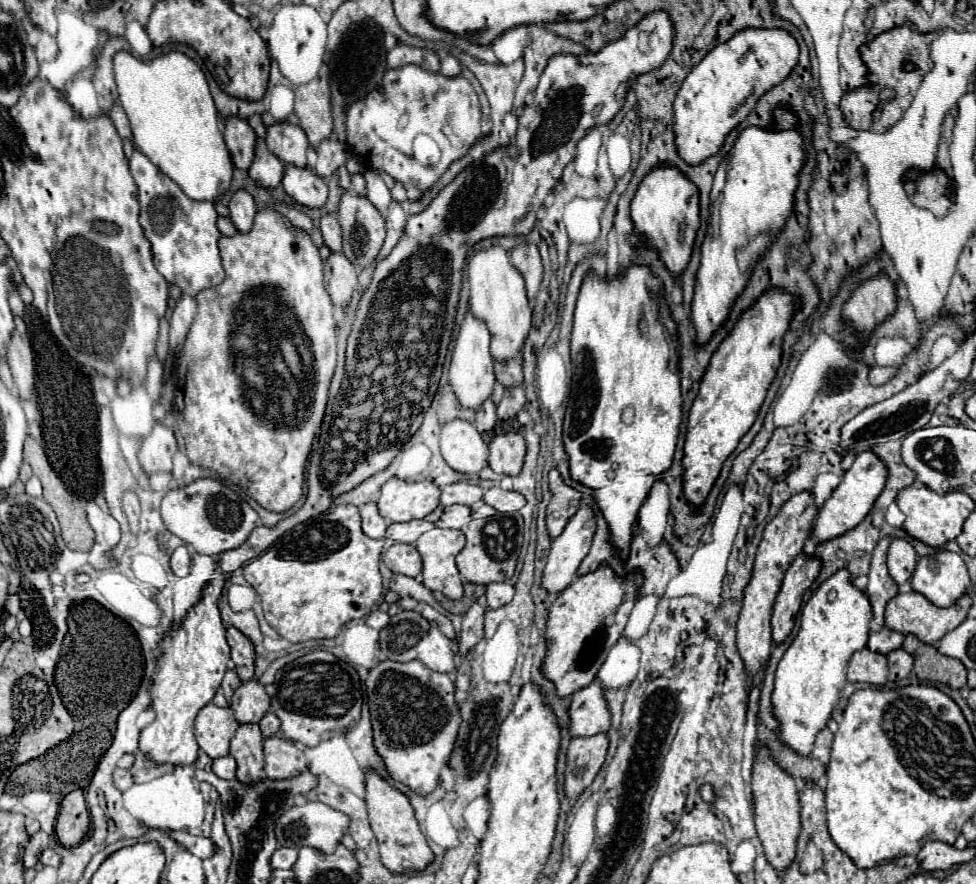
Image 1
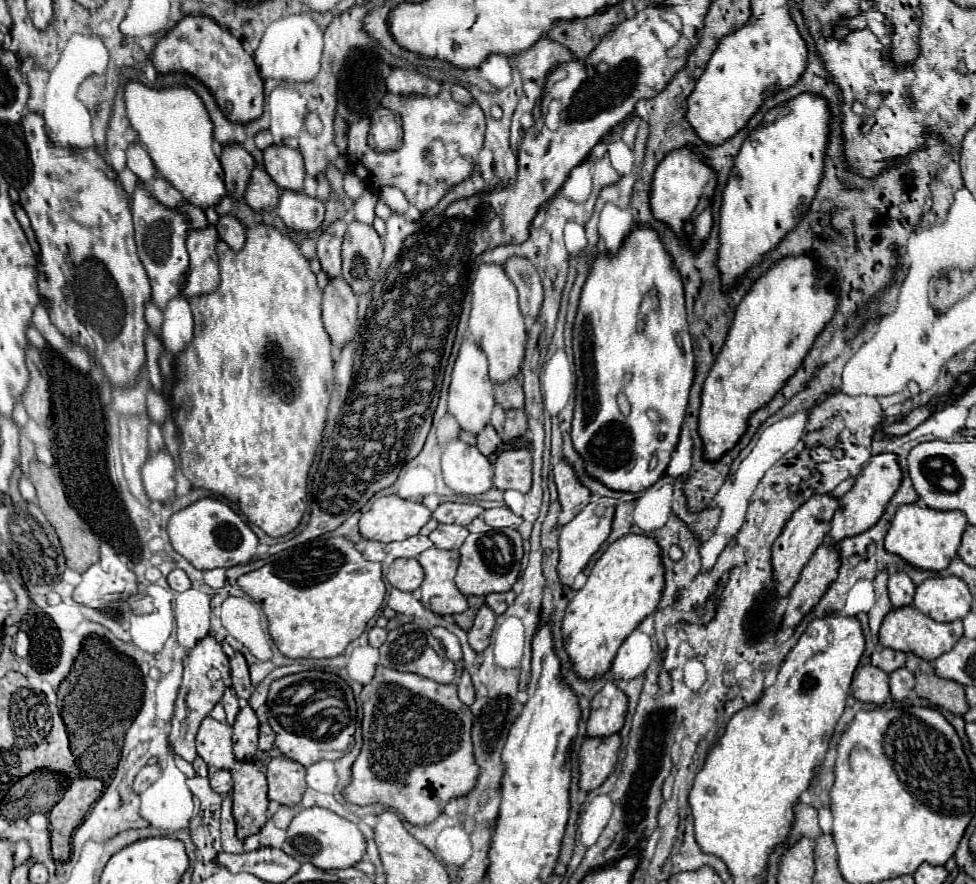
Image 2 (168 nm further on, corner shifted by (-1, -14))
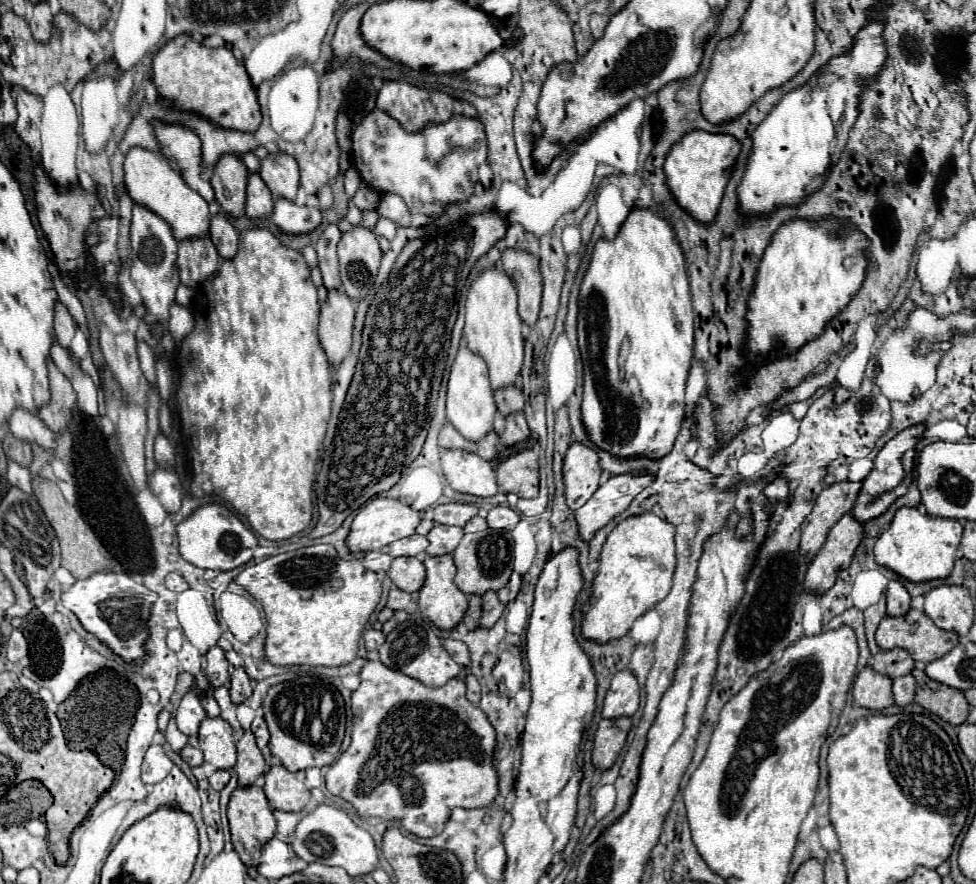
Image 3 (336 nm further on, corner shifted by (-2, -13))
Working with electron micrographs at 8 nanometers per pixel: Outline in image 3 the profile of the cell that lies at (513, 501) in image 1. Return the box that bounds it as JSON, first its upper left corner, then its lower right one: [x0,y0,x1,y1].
[487,505,521,531]

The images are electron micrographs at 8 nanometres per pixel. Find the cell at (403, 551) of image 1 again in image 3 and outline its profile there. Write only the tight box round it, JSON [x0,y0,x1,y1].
[389,557,425,593]

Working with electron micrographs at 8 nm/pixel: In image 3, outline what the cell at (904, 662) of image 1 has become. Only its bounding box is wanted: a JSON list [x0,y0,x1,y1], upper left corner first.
[893,675,915,705]

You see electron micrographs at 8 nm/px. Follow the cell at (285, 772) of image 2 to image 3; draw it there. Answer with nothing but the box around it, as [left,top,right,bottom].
[265,765,309,813]

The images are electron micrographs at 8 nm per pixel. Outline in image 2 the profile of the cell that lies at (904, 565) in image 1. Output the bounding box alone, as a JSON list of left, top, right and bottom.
[888,570,916,608]

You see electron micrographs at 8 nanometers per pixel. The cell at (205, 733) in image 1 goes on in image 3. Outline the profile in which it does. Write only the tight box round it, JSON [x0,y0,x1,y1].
[197,717,237,769]

